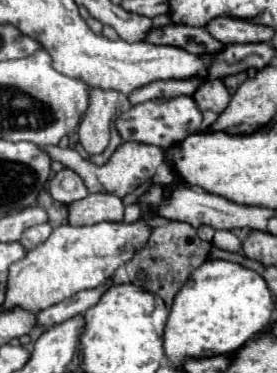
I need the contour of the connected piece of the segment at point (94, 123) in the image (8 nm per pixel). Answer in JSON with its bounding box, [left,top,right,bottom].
[79,89,117,153]

